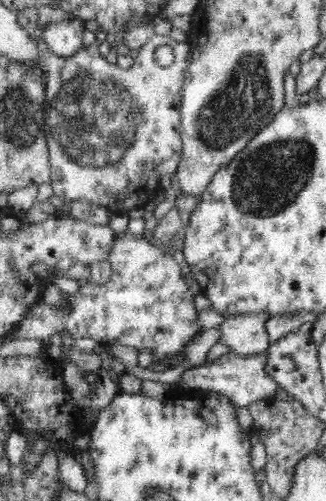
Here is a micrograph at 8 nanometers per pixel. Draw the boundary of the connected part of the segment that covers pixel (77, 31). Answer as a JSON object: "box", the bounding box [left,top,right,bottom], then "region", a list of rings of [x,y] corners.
{"box":[43,20,84,57],"region":[[[77,20],[51,21],[43,27],[43,37],[51,52],[61,57],[77,53],[83,46],[84,22]]]}

